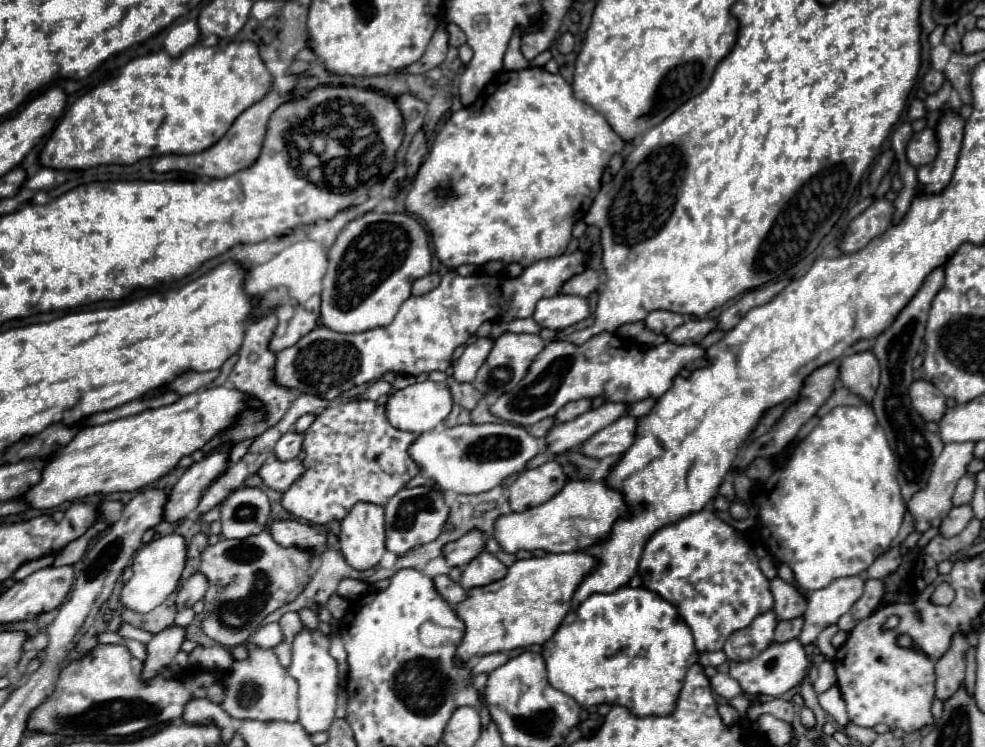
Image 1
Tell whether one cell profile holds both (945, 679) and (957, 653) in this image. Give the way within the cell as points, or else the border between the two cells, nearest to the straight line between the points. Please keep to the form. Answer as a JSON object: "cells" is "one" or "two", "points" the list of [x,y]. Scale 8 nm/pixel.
{"cells":"one","points":[[958,668]]}

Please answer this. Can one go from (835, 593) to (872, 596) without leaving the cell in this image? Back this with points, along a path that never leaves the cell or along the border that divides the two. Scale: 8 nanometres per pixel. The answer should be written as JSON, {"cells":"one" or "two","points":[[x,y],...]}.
{"cells":"two","points":[[837,624],[840,616],[846,614],[861,598],[867,579]]}

